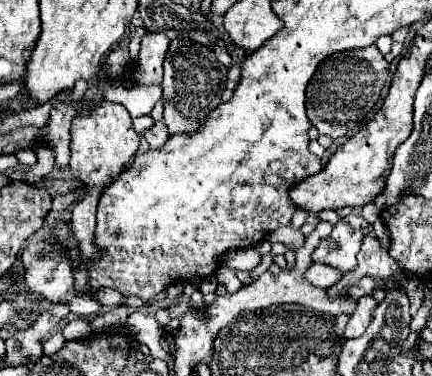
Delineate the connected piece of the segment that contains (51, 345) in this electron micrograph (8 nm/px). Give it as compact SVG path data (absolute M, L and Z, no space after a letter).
M52 333L50 339L44 343L44 355L53 355L54 351L58 351L62 345L66 343L66 339L60 335L60 333Z

